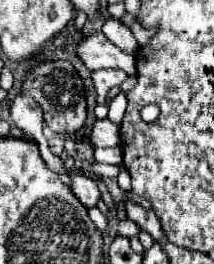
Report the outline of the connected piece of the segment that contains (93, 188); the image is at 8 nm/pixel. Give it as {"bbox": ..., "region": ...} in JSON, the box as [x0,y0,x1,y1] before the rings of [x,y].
{"bbox":[70,174,100,206],"region":[[[74,174],[70,176],[70,190],[72,194],[86,206],[96,206],[96,202],[100,200],[100,192],[98,192],[98,186],[84,174]]]}

